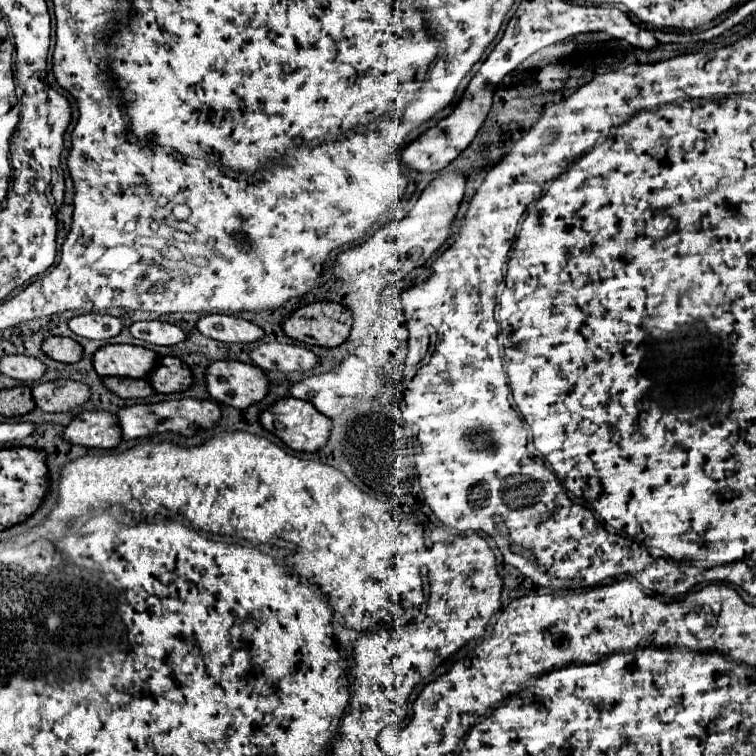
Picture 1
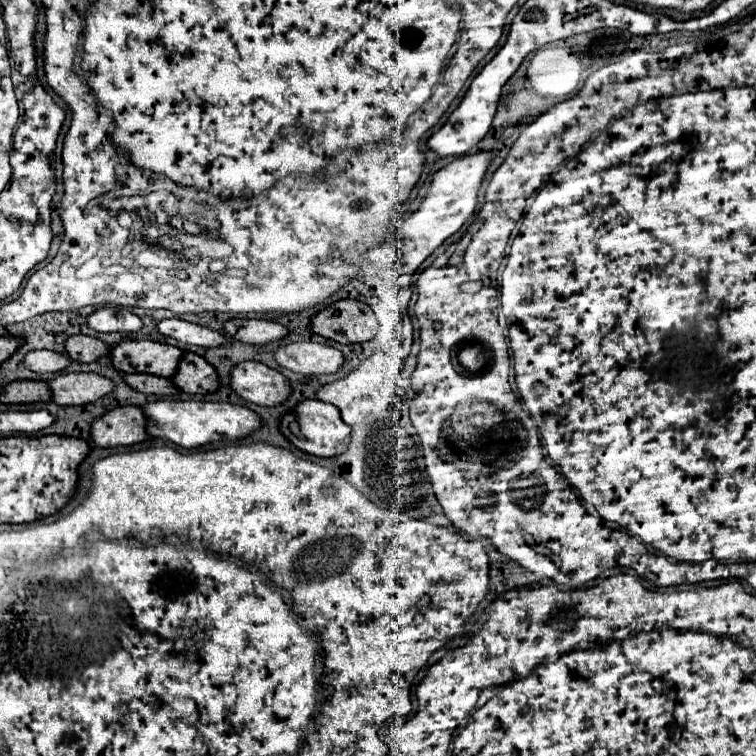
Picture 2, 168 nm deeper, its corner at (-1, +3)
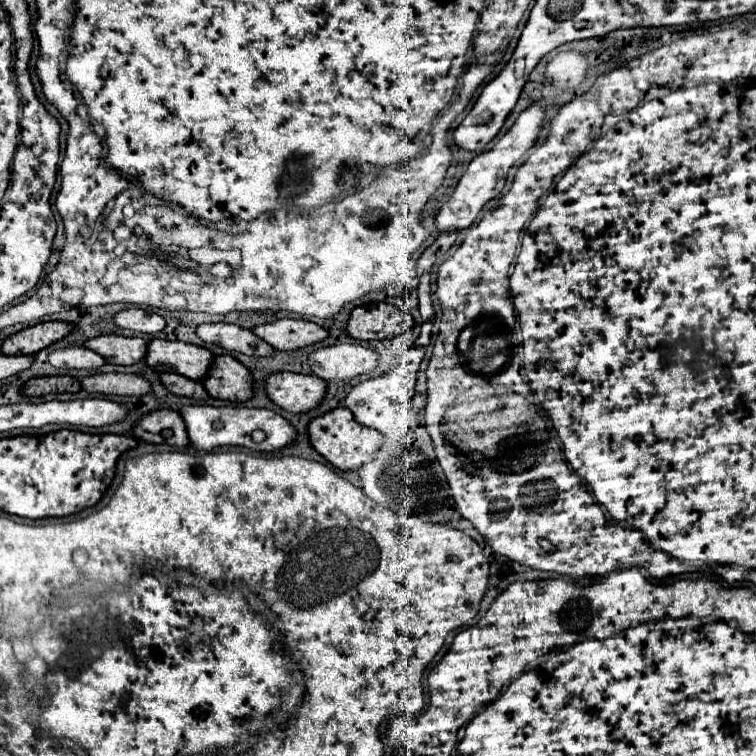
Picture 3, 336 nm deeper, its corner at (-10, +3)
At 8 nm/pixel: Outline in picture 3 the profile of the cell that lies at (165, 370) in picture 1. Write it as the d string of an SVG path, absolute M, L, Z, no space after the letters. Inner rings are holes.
M218 355L212 359L202 385L208 395L216 399L246 401L252 397L252 377L248 369L230 355Z

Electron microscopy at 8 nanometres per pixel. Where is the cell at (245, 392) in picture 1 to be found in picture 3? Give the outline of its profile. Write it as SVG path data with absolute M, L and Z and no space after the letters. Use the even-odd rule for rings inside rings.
M272 373L266 377L266 395L278 407L290 413L304 413L314 409L326 391L326 381L302 373Z

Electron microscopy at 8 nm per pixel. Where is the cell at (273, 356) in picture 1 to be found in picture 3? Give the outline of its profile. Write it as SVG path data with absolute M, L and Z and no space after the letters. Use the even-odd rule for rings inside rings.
M342 343L316 349L308 355L312 373L324 381L348 381L376 369L378 353L358 343Z

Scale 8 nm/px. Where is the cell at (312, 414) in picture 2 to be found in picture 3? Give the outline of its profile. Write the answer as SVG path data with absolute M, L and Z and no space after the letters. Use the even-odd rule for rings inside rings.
M336 407L316 419L310 421L308 425L308 435L310 435L310 443L312 447L326 459L330 461L334 467L342 469L342 471L350 471L350 469L358 469L364 463L372 461L376 457L376 451L380 449L384 437L370 427L362 427L360 423L354 421L352 413L346 407Z

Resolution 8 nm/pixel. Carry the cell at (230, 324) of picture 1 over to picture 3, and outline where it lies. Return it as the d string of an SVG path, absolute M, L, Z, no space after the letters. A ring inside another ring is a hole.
M278 319L274 323L258 325L252 331L278 351L292 351L328 337L328 331L324 327L304 319Z

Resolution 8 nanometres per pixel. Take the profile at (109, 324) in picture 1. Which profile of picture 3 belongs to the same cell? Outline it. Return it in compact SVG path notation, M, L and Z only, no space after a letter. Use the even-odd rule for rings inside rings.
M130 307L130 309L124 309L114 315L114 325L120 329L132 329L138 333L154 335L164 329L166 321L158 313L150 315L148 311L140 309L140 307Z

